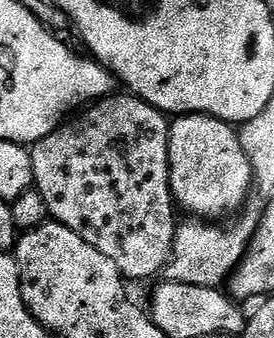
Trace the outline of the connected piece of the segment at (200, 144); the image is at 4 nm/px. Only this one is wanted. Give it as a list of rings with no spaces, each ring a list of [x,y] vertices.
[[[181,116],[178,117],[171,124],[171,142],[169,150],[170,162],[171,162],[171,194],[175,198],[176,205],[180,209],[183,208],[195,218],[202,218],[207,222],[219,222],[222,221],[222,216],[227,216],[230,212],[235,212],[243,203],[247,200],[247,195],[250,194],[251,188],[253,192],[253,185],[255,184],[255,172],[251,168],[251,160],[247,157],[245,150],[243,149],[243,143],[239,140],[239,132],[236,131],[232,125],[228,124],[225,120],[218,120],[216,116]]]

